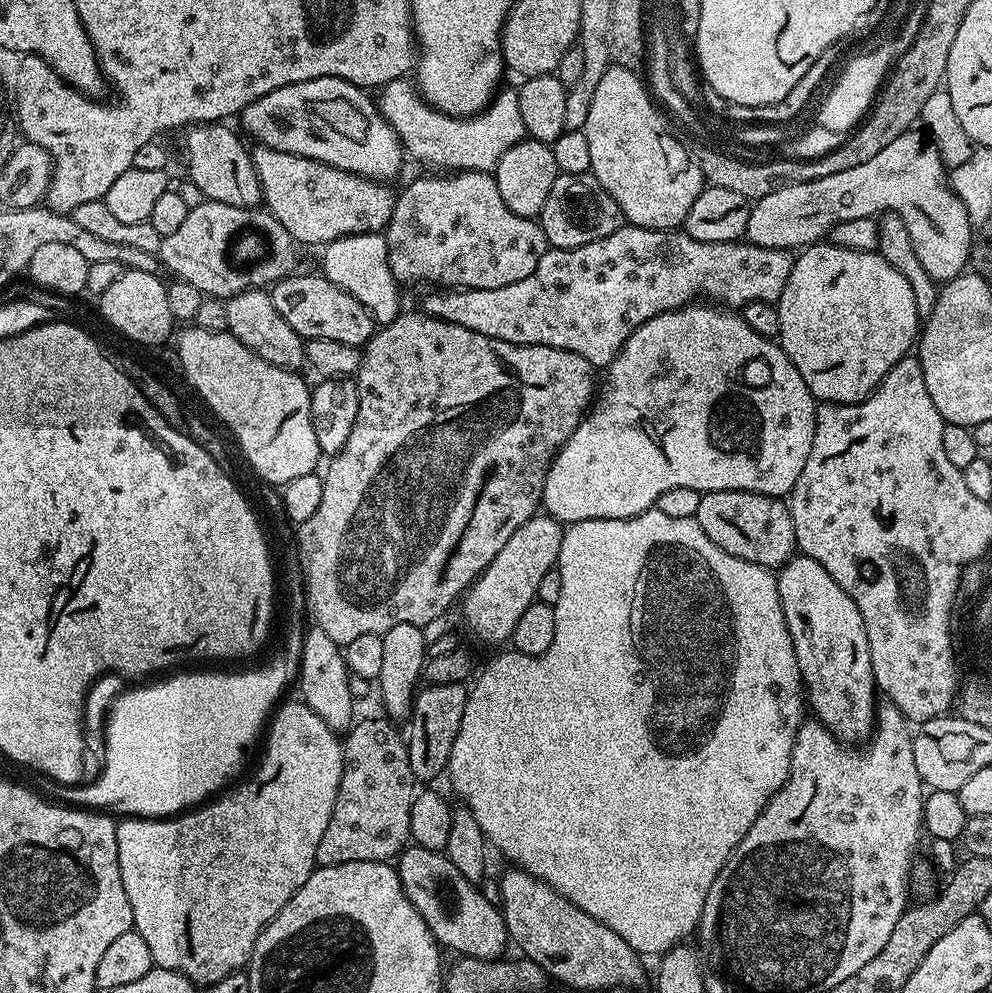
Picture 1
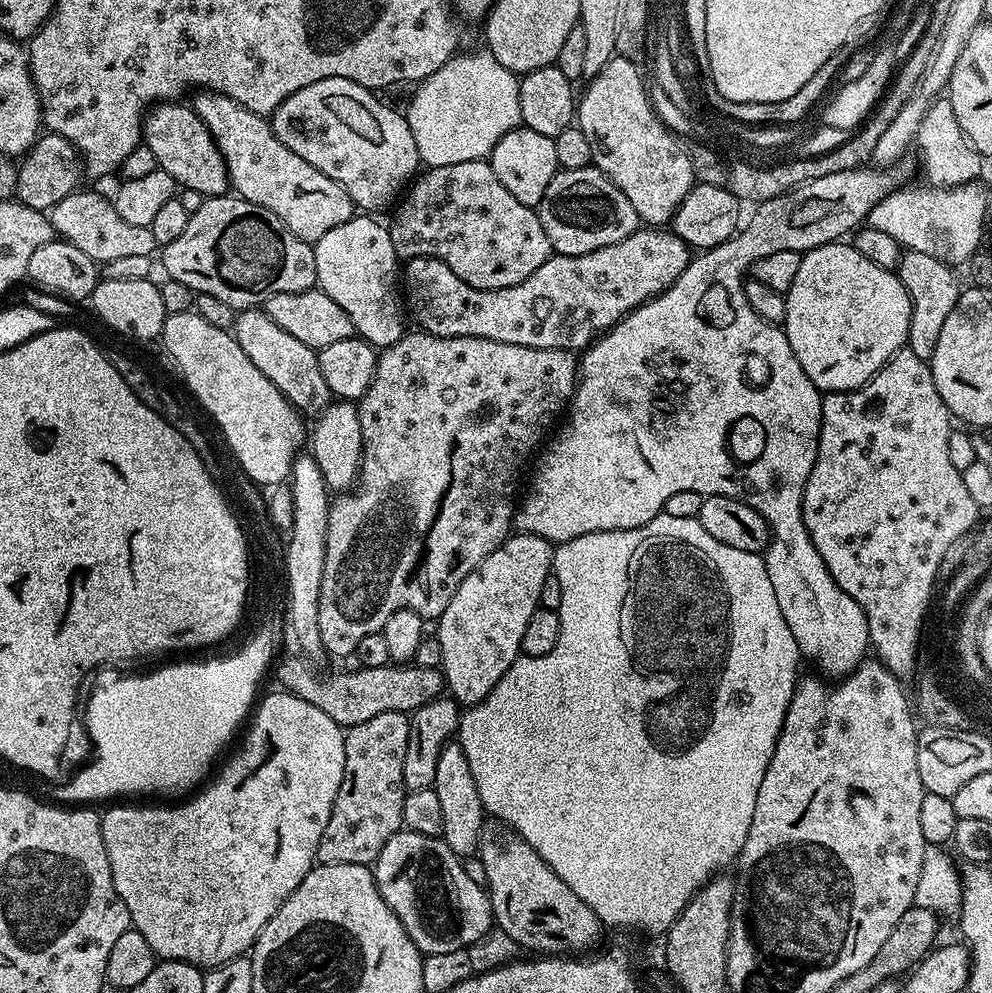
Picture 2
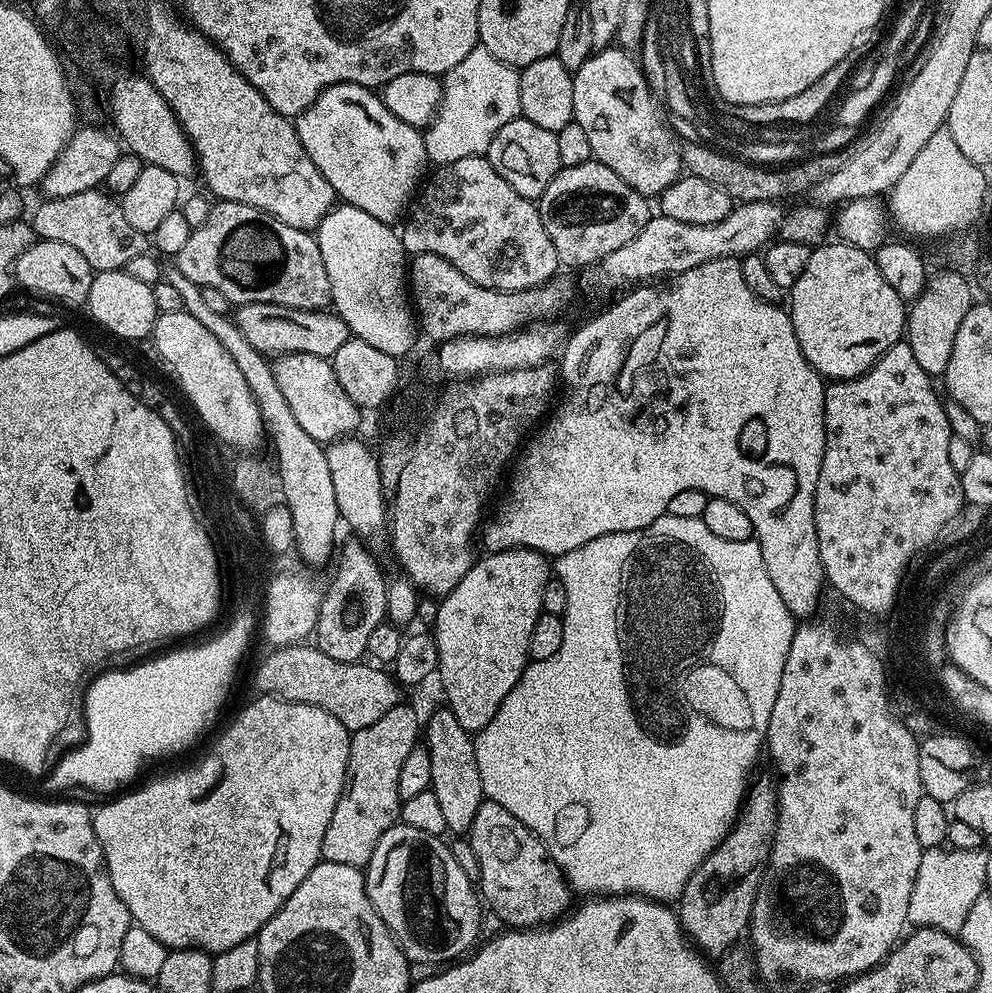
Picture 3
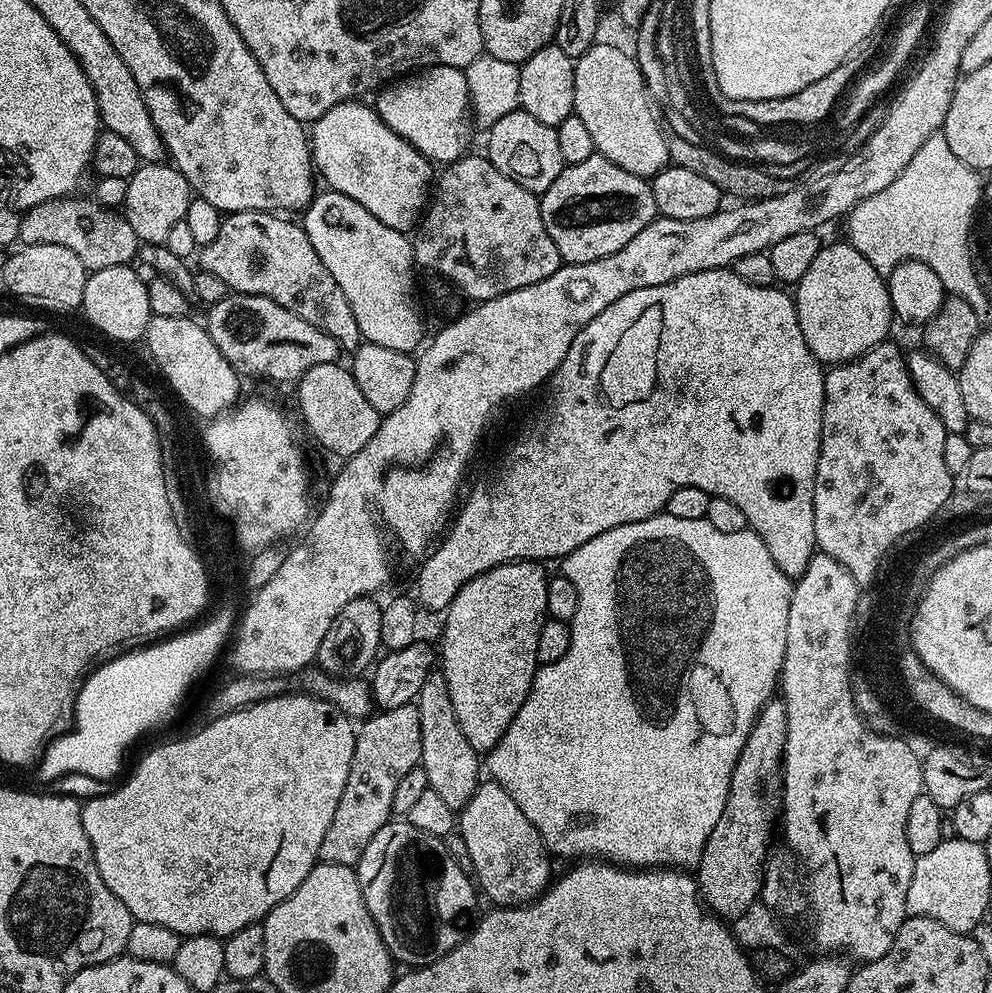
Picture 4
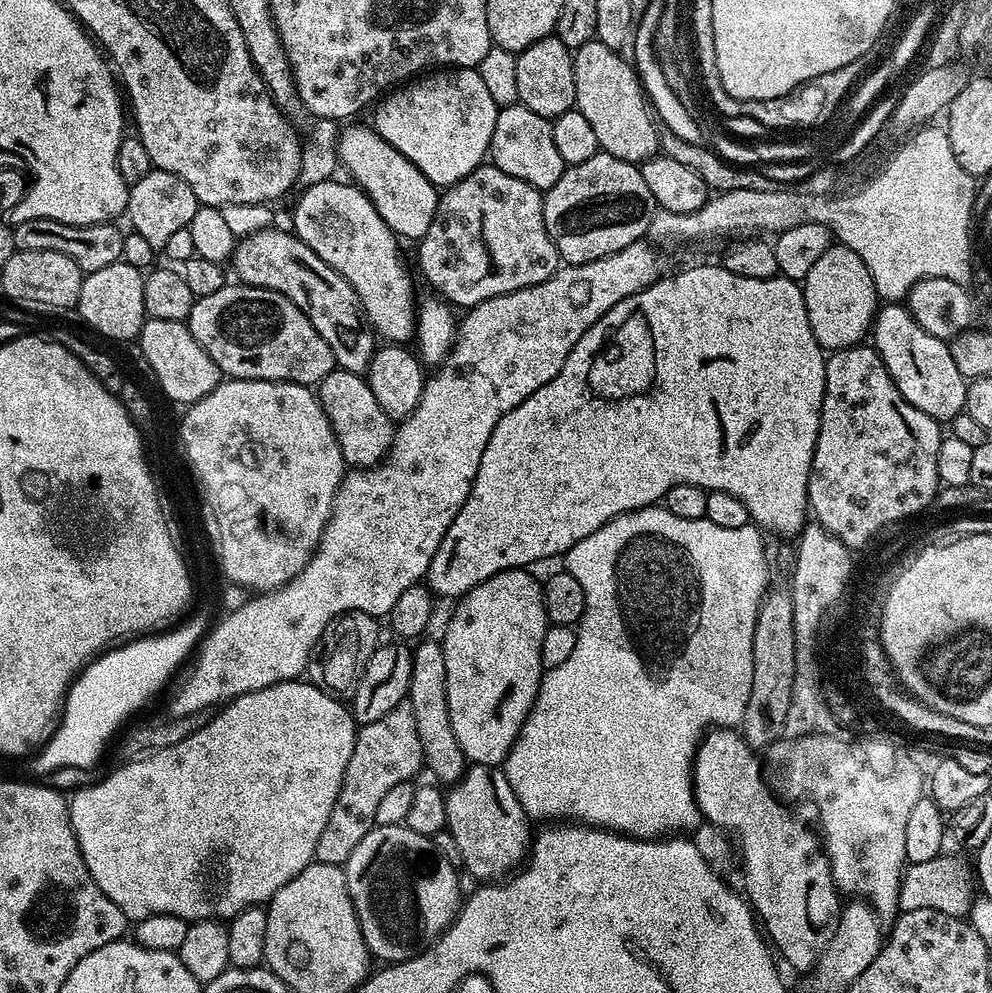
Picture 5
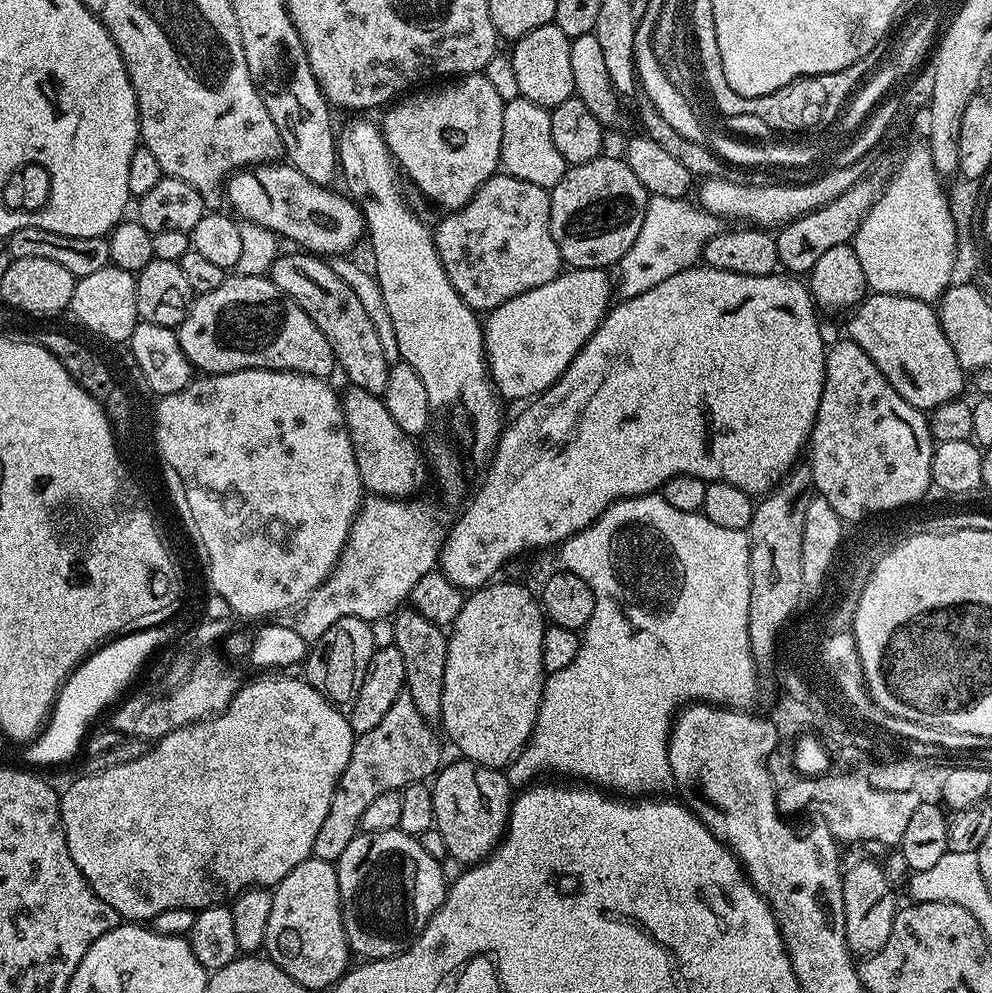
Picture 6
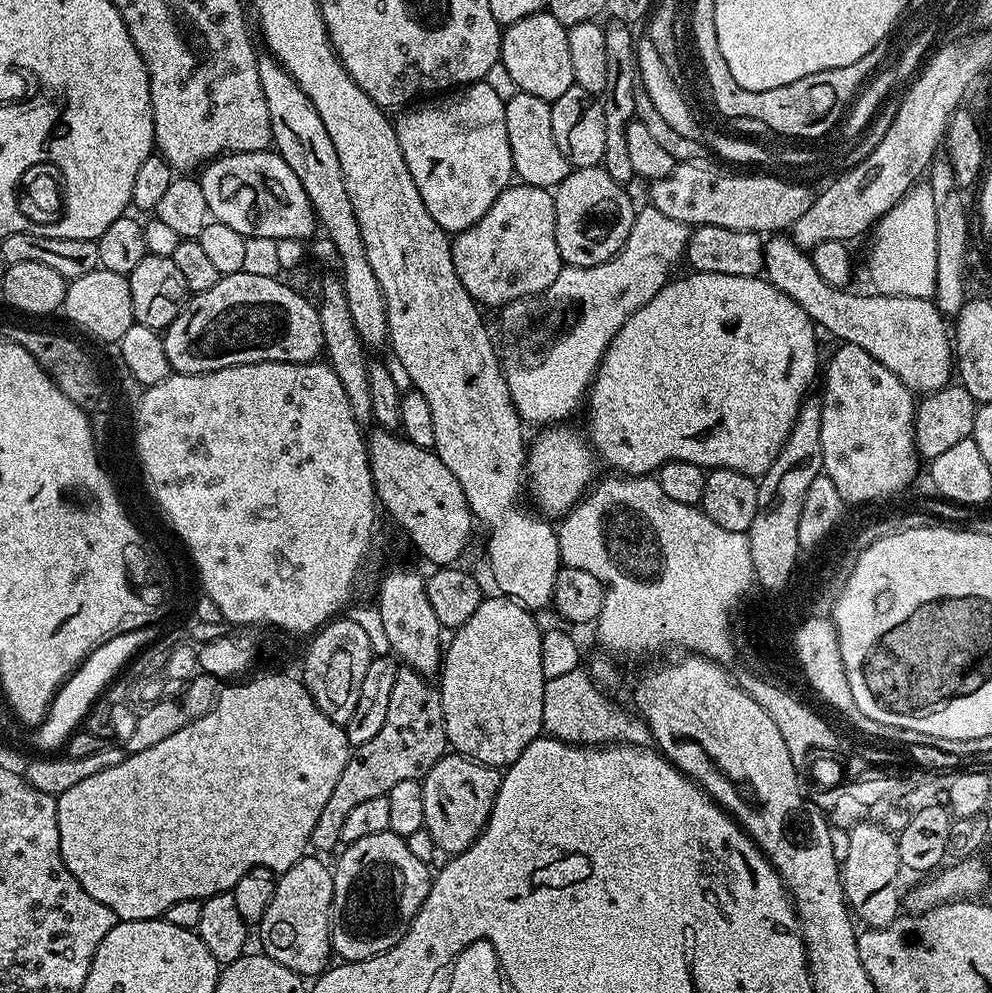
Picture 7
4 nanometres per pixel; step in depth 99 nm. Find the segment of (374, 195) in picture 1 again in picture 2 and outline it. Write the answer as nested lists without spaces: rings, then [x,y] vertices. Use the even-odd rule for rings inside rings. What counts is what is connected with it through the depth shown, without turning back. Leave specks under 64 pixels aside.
[[[200,90],[192,98],[190,106],[210,130],[224,156],[235,195],[278,214],[299,240],[314,242],[334,230],[334,226],[342,226],[342,222],[352,219],[354,203],[347,190],[284,146],[265,117],[246,110],[242,104],[219,92]]]

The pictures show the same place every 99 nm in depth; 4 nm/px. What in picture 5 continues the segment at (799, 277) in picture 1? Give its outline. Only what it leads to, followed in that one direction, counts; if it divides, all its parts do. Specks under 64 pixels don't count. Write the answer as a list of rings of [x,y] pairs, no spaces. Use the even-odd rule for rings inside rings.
[[[833,243],[831,248],[810,266],[810,274],[802,281],[806,318],[810,318],[810,330],[825,350],[853,348],[869,335],[872,321],[878,311],[878,297],[874,290],[874,278],[866,270],[866,262],[844,244]]]

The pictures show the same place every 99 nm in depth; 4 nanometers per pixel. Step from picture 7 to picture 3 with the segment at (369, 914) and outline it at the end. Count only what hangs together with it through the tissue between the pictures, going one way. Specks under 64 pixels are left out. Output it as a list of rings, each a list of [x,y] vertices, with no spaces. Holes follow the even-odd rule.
[[[398,822],[393,828],[386,830],[386,834],[382,834],[378,846],[374,846],[374,854],[367,868],[363,869],[364,889],[374,910],[396,939],[397,946],[414,963],[447,965],[463,957],[477,943],[476,935],[480,932],[481,897],[470,878],[462,874],[462,866],[454,862],[451,847],[447,843],[443,844],[444,842],[439,836],[425,834],[422,830],[414,830],[414,826]]]

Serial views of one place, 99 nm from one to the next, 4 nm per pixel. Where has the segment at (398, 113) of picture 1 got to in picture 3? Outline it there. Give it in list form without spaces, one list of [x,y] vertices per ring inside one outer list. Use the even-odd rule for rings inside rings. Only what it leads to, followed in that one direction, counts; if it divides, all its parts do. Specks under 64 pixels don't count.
[[[477,46],[454,66],[454,70],[444,73],[442,77],[442,91],[440,94],[440,106],[432,123],[423,129],[425,150],[428,160],[433,165],[439,166],[458,162],[458,158],[470,158],[471,156],[483,156],[488,151],[490,142],[494,142],[494,134],[506,126],[506,122],[517,119],[520,116],[520,72],[510,67],[506,62],[494,58],[490,50]]]

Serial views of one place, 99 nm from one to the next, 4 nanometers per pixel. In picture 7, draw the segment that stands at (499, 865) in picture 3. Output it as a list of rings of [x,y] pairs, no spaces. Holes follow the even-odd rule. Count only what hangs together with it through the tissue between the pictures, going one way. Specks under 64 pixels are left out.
[[[446,754],[422,781],[424,799],[424,828],[430,830],[441,853],[464,852],[476,841],[488,824],[488,816],[500,789],[501,773],[488,764],[479,764],[459,754]]]

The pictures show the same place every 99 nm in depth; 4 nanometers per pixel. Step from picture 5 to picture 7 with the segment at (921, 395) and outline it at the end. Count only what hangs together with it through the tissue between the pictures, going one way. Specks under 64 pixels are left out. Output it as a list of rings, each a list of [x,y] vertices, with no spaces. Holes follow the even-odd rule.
[[[776,234],[765,243],[764,246],[764,272],[766,279],[778,290],[782,290],[812,320],[813,325],[825,328],[832,336],[837,336],[837,341],[854,346],[862,346],[870,358],[878,358],[890,374],[894,374],[912,389],[916,394],[927,394],[936,392],[939,388],[947,388],[954,376],[954,344],[950,339],[950,328],[946,323],[943,313],[940,313],[932,300],[922,298],[906,298],[905,296],[882,296],[871,294],[872,296],[851,296],[844,292],[843,287],[828,284],[820,275],[818,270],[814,270],[814,262],[811,255],[803,248],[797,248],[791,235]]]

